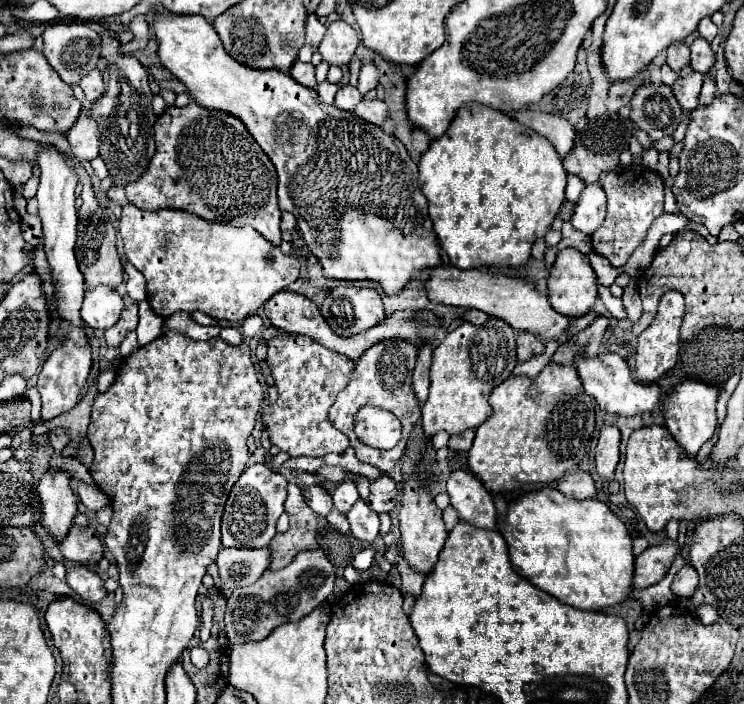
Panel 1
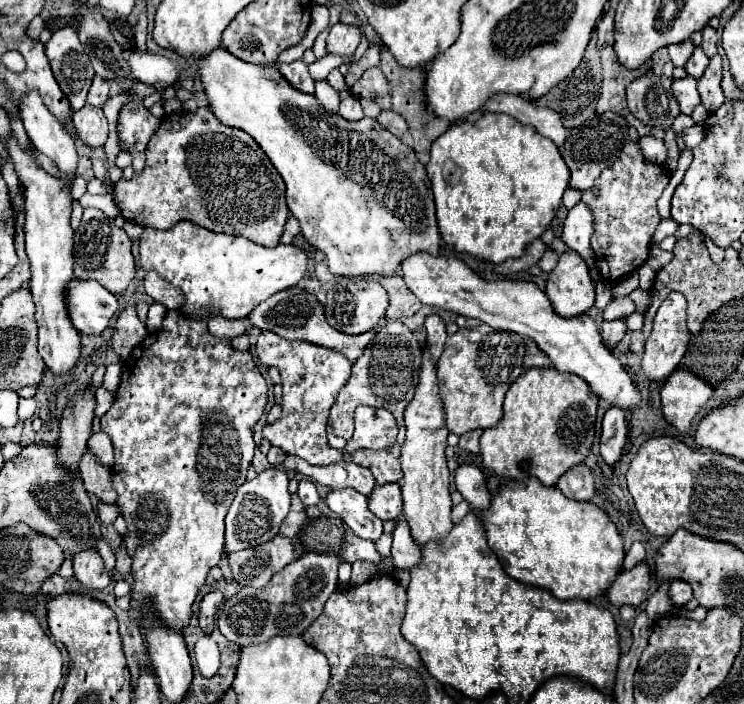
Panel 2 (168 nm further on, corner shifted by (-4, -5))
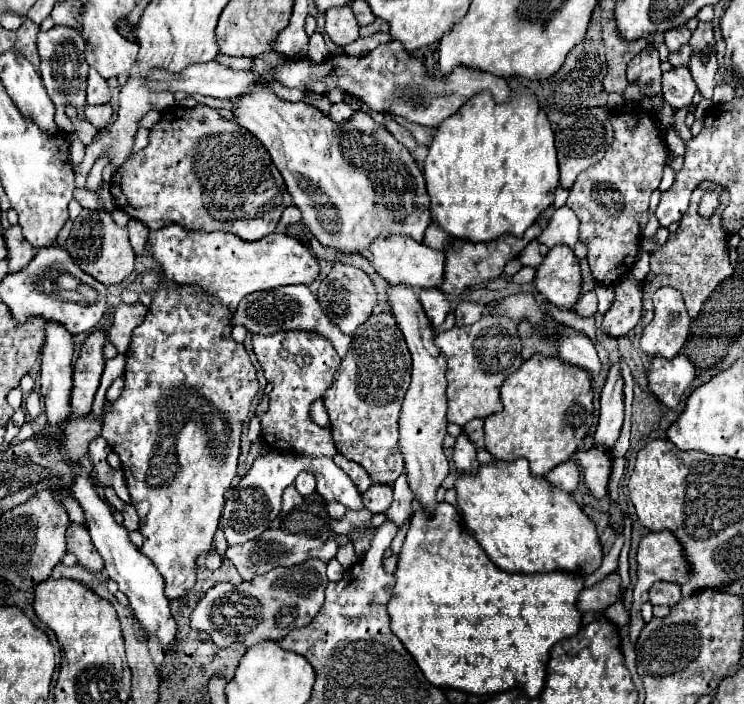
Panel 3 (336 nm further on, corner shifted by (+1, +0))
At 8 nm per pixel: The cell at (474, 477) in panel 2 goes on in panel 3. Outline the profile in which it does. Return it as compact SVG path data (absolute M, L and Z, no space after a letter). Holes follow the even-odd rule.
M461 433L457 437L457 443L455 443L455 453L453 453L453 461L455 461L455 467L457 467L457 473L475 473L477 467L479 467L479 461L475 457L475 445L471 441L467 441L467 435Z

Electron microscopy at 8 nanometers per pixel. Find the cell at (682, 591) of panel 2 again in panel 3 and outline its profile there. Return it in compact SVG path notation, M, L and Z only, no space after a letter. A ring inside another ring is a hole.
M659 581L653 583L649 589L649 601L653 605L677 605L681 599L681 587L677 583L667 583L667 581Z

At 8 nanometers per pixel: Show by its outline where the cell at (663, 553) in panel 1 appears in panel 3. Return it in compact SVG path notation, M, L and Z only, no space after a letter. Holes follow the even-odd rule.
M611 573L597 585L583 589L579 593L577 607L581 609L581 613L605 611L609 605L617 603L619 599L621 599L621 579L619 579L619 573Z

